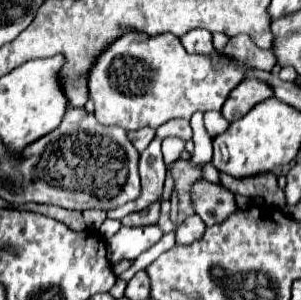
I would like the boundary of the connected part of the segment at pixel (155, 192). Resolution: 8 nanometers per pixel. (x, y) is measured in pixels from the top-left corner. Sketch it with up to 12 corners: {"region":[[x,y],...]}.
{"region":[[162,140],[140,153],[139,198],[108,211],[122,219],[161,197],[165,182]]}

